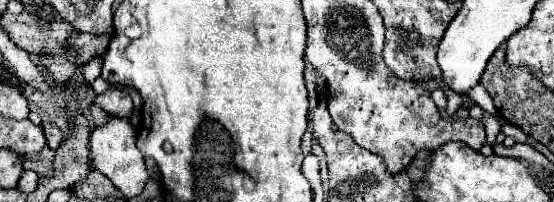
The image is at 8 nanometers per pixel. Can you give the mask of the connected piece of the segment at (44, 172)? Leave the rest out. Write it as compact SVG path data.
M46 145L46 147L44 147L42 151L38 151L38 153L24 155L24 157L22 157L22 165L24 165L24 169L30 169L30 171L38 173L40 179L42 179L42 177L52 177L52 175L54 175L54 165L52 165L52 163L54 163L54 155L56 155L56 151Z

